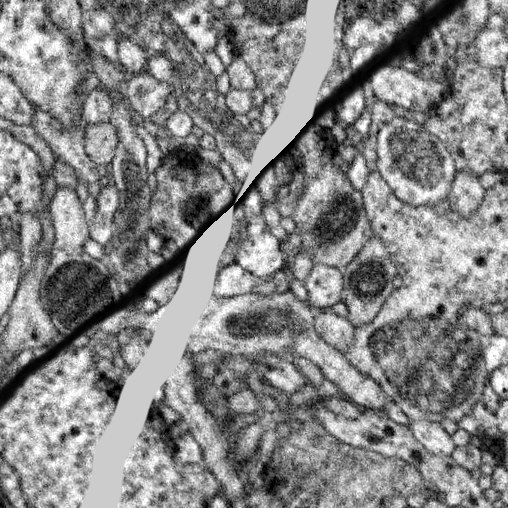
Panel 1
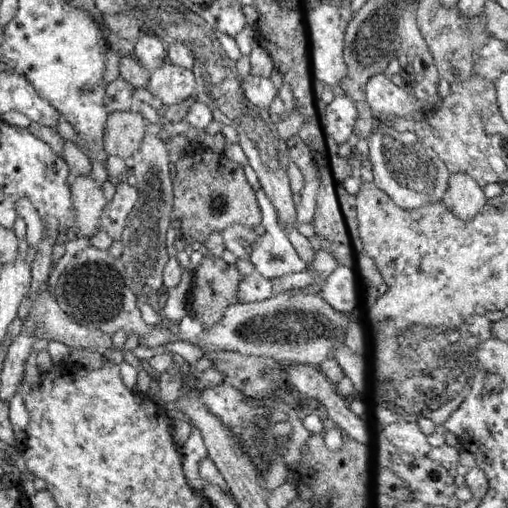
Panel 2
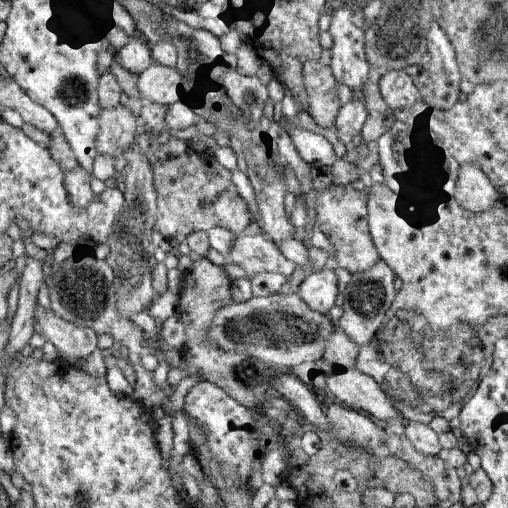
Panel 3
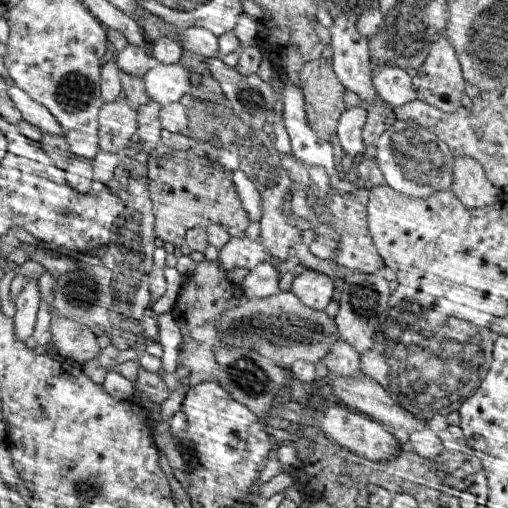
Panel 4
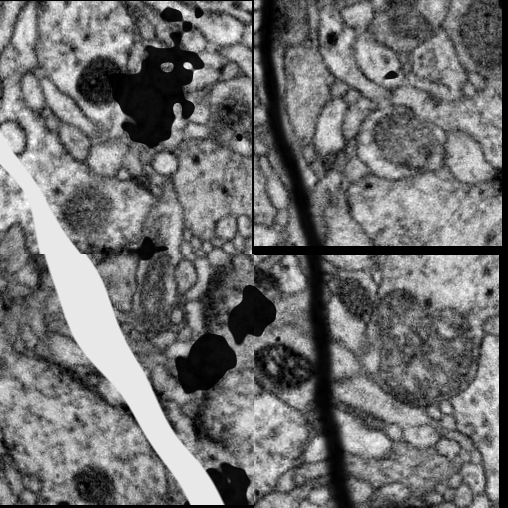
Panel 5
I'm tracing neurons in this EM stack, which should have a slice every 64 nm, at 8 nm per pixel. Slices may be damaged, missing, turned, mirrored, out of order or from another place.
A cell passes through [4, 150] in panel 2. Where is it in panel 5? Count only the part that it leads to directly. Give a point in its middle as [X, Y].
[90, 216]

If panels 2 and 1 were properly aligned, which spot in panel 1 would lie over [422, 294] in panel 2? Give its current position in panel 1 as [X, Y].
[433, 286]

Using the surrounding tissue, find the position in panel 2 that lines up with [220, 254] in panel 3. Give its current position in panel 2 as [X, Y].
[234, 253]

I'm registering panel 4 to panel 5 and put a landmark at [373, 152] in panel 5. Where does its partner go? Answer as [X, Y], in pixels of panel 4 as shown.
[388, 164]

